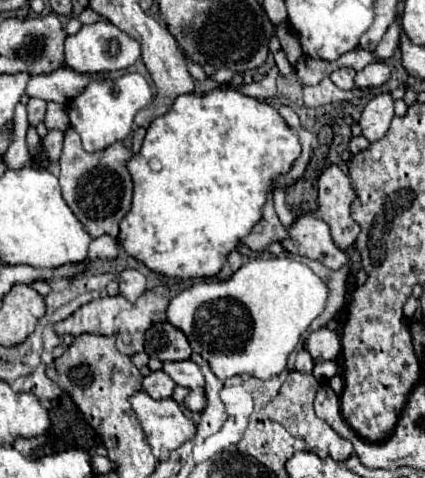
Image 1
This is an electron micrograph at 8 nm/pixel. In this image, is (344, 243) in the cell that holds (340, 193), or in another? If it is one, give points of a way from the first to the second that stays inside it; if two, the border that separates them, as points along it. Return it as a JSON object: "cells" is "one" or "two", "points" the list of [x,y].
{"cells":"one","points":[[338,207],[338,237]]}

